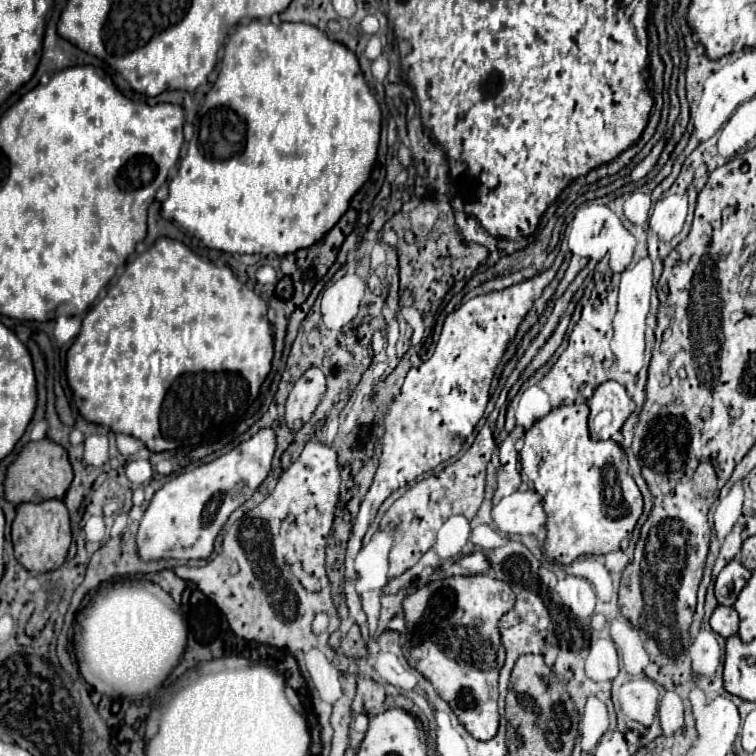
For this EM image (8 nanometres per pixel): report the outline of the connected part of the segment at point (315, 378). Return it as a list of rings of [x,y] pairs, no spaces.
[[[316,367],[308,369],[296,381],[286,401],[286,425],[292,431],[298,431],[312,417],[324,391],[326,391],[326,379],[324,373]]]

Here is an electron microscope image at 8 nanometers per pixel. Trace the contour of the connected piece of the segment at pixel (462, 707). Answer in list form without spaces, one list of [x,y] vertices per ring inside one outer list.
[[[490,575],[432,581],[402,601],[406,621],[402,651],[406,661],[432,681],[458,721],[480,741],[492,739],[498,731],[498,667],[504,665],[498,621],[512,607],[514,593],[510,585]]]

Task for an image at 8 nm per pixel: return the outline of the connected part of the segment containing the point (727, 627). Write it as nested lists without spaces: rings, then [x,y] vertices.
[[[718,605],[710,617],[710,627],[722,635],[724,639],[730,637],[730,635],[736,635],[738,633],[738,613],[734,607],[724,607],[724,605]]]

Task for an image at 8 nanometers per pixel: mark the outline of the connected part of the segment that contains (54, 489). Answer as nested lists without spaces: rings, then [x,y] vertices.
[[[50,439],[30,441],[22,447],[18,457],[12,461],[12,465],[6,471],[4,497],[6,497],[6,501],[10,501],[14,505],[20,505],[26,501],[40,503],[44,499],[64,499],[72,479],[74,479],[74,473],[72,473],[68,453],[64,447],[60,447],[58,443],[54,443]]]

